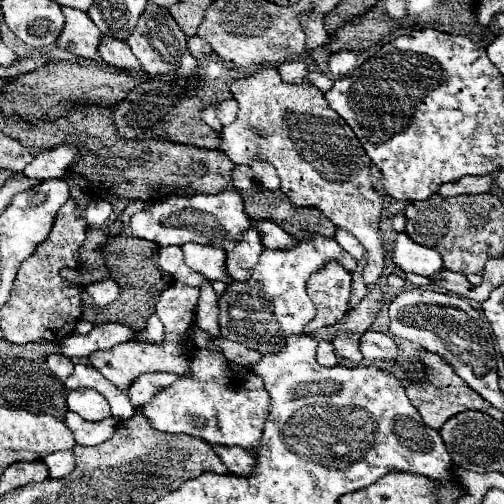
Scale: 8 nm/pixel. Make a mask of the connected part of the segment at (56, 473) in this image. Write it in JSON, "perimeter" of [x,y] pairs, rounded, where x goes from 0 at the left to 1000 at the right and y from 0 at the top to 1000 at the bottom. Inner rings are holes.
{"perimeter":[[[123,893],[123,897],[107,897],[107,901],[95,901],[87,909],[87,921],[95,925],[95,944],[99,948],[127,948],[143,937],[147,929],[147,901],[143,893]]]}

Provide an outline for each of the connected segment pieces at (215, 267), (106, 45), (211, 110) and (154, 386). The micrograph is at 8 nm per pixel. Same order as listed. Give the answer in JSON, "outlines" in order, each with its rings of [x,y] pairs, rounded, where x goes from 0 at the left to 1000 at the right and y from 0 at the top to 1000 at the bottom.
{"outlines":[[[[373,480],[357,488],[365,500],[365,516],[369,524],[405,544],[417,560],[425,556],[440,556],[440,560],[456,560],[448,532],[444,532],[444,500],[437,492],[421,492],[409,484],[389,484],[389,480]]],[[[202,71],[198,75],[198,115],[206,123],[214,123],[218,131],[230,131],[230,135],[250,135],[258,143],[270,143],[278,139],[278,127],[270,119],[270,111],[262,107],[262,99],[254,95],[250,83],[242,79],[230,79],[222,71]]],[[[417,206],[417,210],[401,222],[401,234],[405,234],[405,242],[409,242],[421,258],[429,258],[429,262],[440,258],[440,246],[429,238],[429,210],[425,210],[425,206]]],[[[290,738],[278,742],[262,762],[258,762],[258,794],[266,806],[290,802],[313,774],[345,762],[357,746],[337,742],[337,738]]]]}

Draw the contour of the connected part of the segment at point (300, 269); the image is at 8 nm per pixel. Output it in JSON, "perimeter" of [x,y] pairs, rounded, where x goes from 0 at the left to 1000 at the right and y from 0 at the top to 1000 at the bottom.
{"perimeter":[[[603,460],[603,468],[587,476],[579,496],[524,496],[508,532],[500,532],[496,556],[468,556],[452,563],[444,583],[433,591],[433,643],[440,655],[437,667],[528,702],[548,698],[563,683],[567,667],[599,663],[603,647],[627,627],[627,611],[623,603],[615,603],[607,583],[607,560],[615,544],[631,540],[659,512],[671,516],[690,540],[706,536],[710,520],[690,500],[683,500],[683,492],[675,492],[663,472],[635,464]]]}

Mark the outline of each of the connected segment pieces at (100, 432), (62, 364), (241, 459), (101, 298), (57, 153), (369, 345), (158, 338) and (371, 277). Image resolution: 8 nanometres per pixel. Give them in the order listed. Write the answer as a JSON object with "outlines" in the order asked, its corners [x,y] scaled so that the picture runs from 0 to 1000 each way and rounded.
{"outlines":[[[[131,817],[127,841],[147,861],[151,881],[194,885],[194,881],[202,881],[202,877],[210,877],[210,873],[222,869],[234,837],[226,829],[210,829],[210,833],[198,833],[198,837],[175,837],[175,833],[159,829],[147,817]]],[[[99,702],[91,718],[95,718],[95,730],[99,730],[119,754],[131,754],[131,750],[143,742],[143,734],[147,734],[143,714],[135,714],[135,710],[123,706],[123,702]]],[[[421,885],[425,897],[437,905],[437,913],[448,921],[448,929],[460,940],[496,940],[500,937],[500,921],[504,921],[504,905],[500,897],[480,897],[476,889],[437,889],[437,885]]],[[[210,552],[202,560],[187,560],[187,563],[171,567],[171,579],[183,587],[190,607],[210,607],[234,591],[238,571],[222,552]]],[[[123,286],[119,294],[107,298],[91,298],[83,306],[75,306],[52,333],[48,333],[48,349],[52,353],[67,353],[67,357],[95,357],[95,353],[123,353],[135,345],[139,325],[147,321],[147,313],[155,310],[155,302],[139,290],[139,286]]],[[[726,655],[714,671],[714,694],[730,714],[766,714],[778,718],[790,706],[790,687],[774,667],[742,655]]],[[[302,623],[294,631],[290,651],[274,663],[274,671],[286,675],[286,679],[321,679],[321,671],[325,671],[325,647],[321,647],[321,639],[317,639],[317,631],[310,623]]],[[[524,131],[516,143],[496,147],[480,159],[460,163],[460,190],[468,194],[476,218],[472,234],[460,250],[448,250],[437,266],[437,298],[464,325],[496,325],[500,313],[516,310],[536,321],[556,349],[560,381],[587,409],[623,409],[647,433],[655,433],[667,448],[702,464],[718,488],[730,496],[730,524],[718,536],[718,556],[726,563],[750,560],[762,532],[762,480],[750,460],[754,421],[758,421],[758,389],[734,365],[734,313],[726,310],[718,286],[694,258],[694,250],[651,210],[639,183],[627,183],[615,167],[567,167],[556,147],[540,131]]]]}

